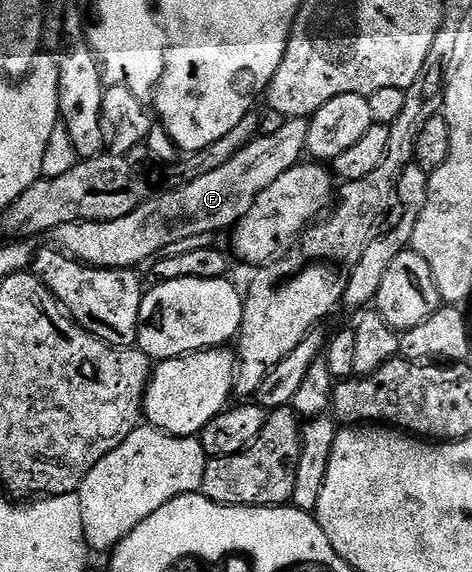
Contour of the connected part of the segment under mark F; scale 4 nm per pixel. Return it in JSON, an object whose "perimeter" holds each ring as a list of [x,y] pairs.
{"perimeter":[[[284,119],[283,124],[281,125],[281,130],[279,130],[278,133],[273,133],[272,135],[259,135],[249,145],[245,145],[245,149],[241,149],[241,153],[237,153],[237,157],[233,157],[229,161],[225,161],[225,165],[221,165],[221,169],[213,169],[213,173],[205,173],[201,177],[197,177],[193,181],[189,181],[183,187],[178,187],[177,189],[173,189],[172,191],[163,191],[160,194],[154,195],[152,197],[152,199],[150,199],[149,201],[145,201],[145,205],[141,205],[137,209],[133,209],[133,213],[125,213],[125,217],[117,217],[117,221],[101,221],[100,223],[74,223],[73,225],[61,225],[59,228],[57,228],[57,230],[55,230],[55,232],[53,232],[53,239],[56,239],[56,241],[54,240],[54,242],[56,244],[58,244],[58,246],[60,248],[62,248],[62,250],[64,252],[66,252],[66,254],[70,255],[72,259],[78,259],[79,262],[86,263],[88,267],[108,267],[109,269],[135,269],[135,268],[138,268],[139,263],[145,261],[145,259],[147,257],[150,257],[151,255],[153,255],[153,253],[156,253],[157,250],[165,249],[166,246],[171,246],[174,243],[184,242],[185,239],[197,237],[198,235],[202,235],[204,237],[211,237],[211,234],[213,234],[214,231],[225,230],[224,232],[226,232],[228,230],[228,228],[230,228],[232,225],[238,223],[241,216],[243,216],[246,213],[246,211],[248,211],[248,209],[253,205],[253,201],[255,200],[255,198],[257,196],[259,196],[259,194],[261,194],[262,191],[264,191],[265,189],[269,189],[269,185],[273,185],[273,181],[277,181],[277,177],[281,177],[281,173],[289,173],[289,169],[293,169],[295,166],[297,166],[297,164],[299,164],[299,162],[301,162],[301,160],[304,158],[305,152],[307,150],[307,138],[308,137],[309,137],[309,122],[308,122],[308,120],[305,120],[305,119]]]}

